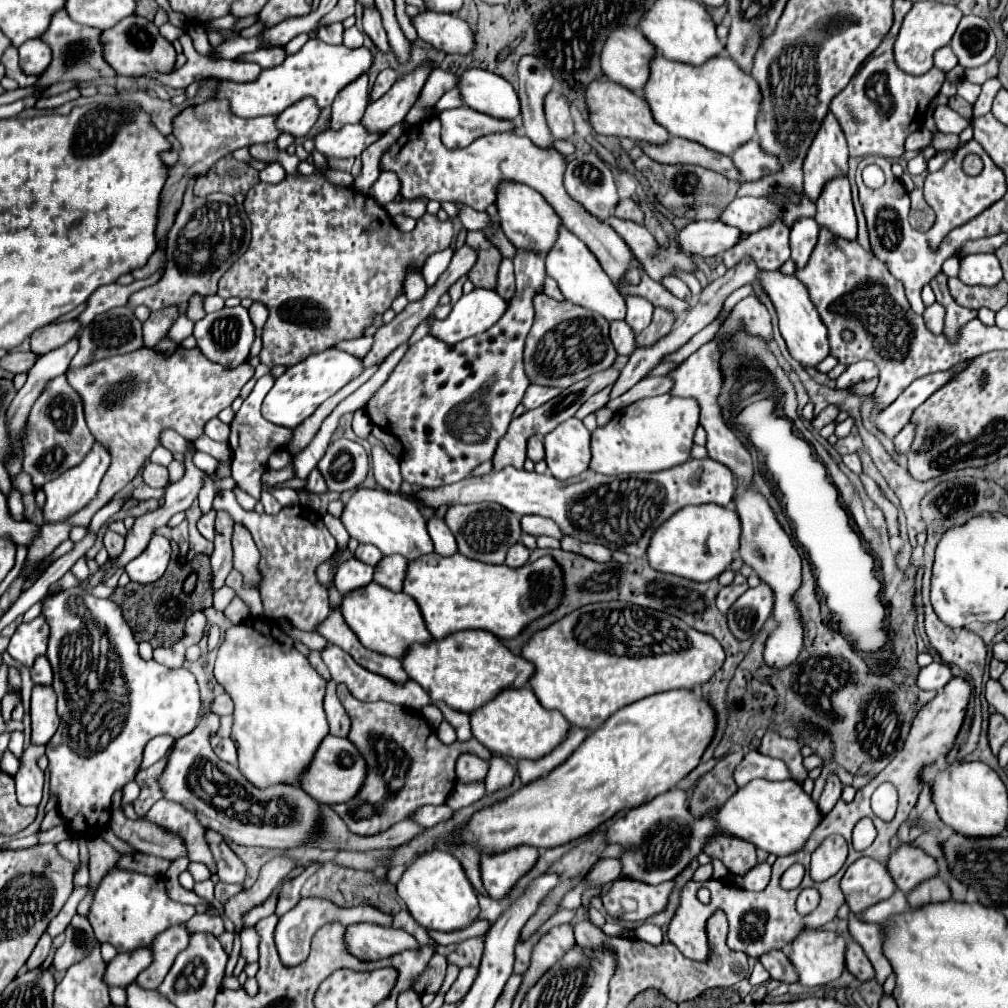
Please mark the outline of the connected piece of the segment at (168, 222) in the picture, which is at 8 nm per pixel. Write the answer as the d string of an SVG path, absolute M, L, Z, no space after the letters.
M207 101L195 107L187 107L179 115L175 115L173 135L177 137L177 141L181 141L181 155L179 155L179 161L169 167L169 175L161 191L157 233L155 233L157 243L161 243L167 231L173 227L175 217L183 205L183 195L189 181L197 181L199 177L207 175L221 157L233 153L235 149L251 147L255 143L275 141L279 137L279 131L275 127L275 117L239 119L237 115L231 115L231 111L227 111L227 101Z

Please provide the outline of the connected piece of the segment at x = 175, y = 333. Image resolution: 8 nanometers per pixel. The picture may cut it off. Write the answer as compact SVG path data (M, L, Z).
M181 315L177 321L175 321L175 325L171 327L171 331L169 331L169 339L175 339L175 343L179 345L185 337L189 337L193 333L193 321L191 319L187 319L185 315Z

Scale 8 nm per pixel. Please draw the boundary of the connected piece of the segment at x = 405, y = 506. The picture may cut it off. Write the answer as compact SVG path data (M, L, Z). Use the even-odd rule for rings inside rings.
M359 487L345 503L341 513L341 523L345 525L349 537L357 539L359 543L375 545L383 555L399 553L407 559L417 559L433 551L433 541L427 533L423 515L403 495L393 495L381 489Z

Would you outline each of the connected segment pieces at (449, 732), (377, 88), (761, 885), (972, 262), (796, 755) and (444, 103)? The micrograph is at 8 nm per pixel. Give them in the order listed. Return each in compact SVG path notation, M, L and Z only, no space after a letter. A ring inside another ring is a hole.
M443 721L439 727L437 727L437 737L443 741L443 743L453 743L457 737L455 737L455 729L447 723L447 721Z
M391 67L383 69L383 71L379 73L379 77L377 77L377 83L373 85L371 99L373 99L373 101L375 101L375 99L379 99L383 93L387 93L387 91L389 91L389 87L391 87L395 81L397 81L397 71L395 71L395 69L391 69Z
M757 863L751 871L747 871L747 875L743 875L743 885L749 891L761 891L767 887L769 877L771 877L769 863Z
M977 253L977 255L965 255L961 259L961 271L959 279L965 285L997 285L1003 279L1001 263L995 257L995 253Z
M767 731L761 739L761 747L757 749L759 753L763 755L769 755L769 757L777 757L781 759L787 767L789 767L789 773L795 781L803 783L807 779L807 769L803 767L803 757L801 757L801 747L803 743L797 743L795 739L785 739L781 737L779 733L775 731Z
M455 87L455 89L451 89L451 91L447 91L439 101L437 101L437 105L435 105L435 109L437 111L441 111L441 109L445 109L445 107L461 107L463 105L463 101L459 99L459 89Z

